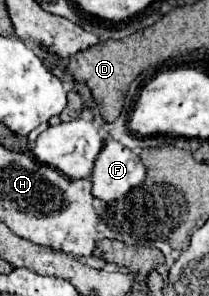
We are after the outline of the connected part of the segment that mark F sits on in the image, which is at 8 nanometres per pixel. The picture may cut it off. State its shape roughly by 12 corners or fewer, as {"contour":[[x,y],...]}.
{"contour":[[105,137],[91,173],[93,195],[115,201],[137,187],[139,155]]}

